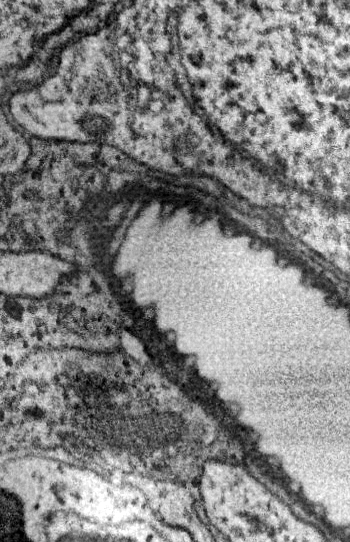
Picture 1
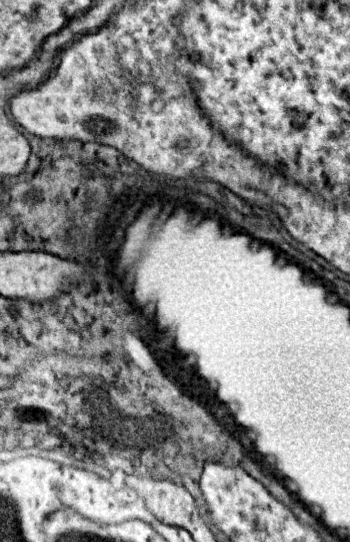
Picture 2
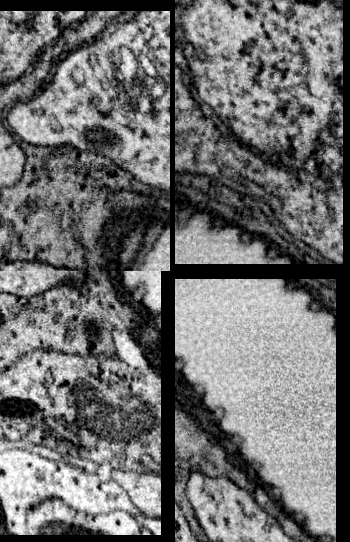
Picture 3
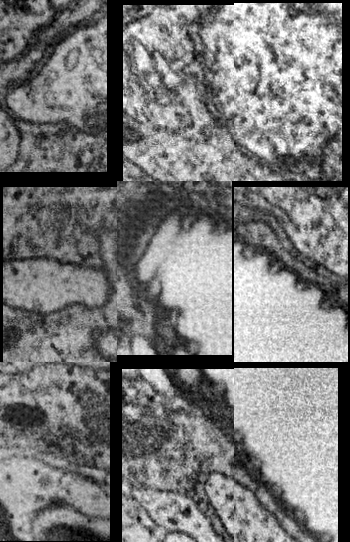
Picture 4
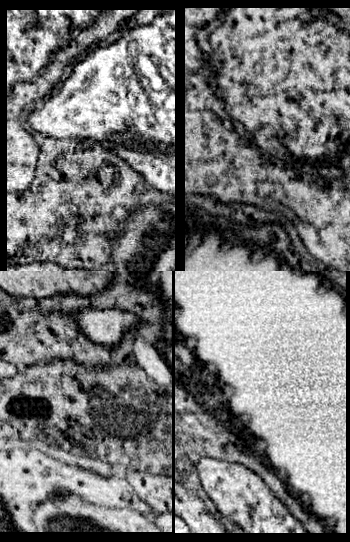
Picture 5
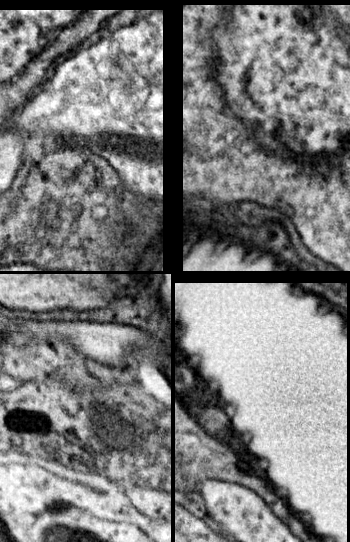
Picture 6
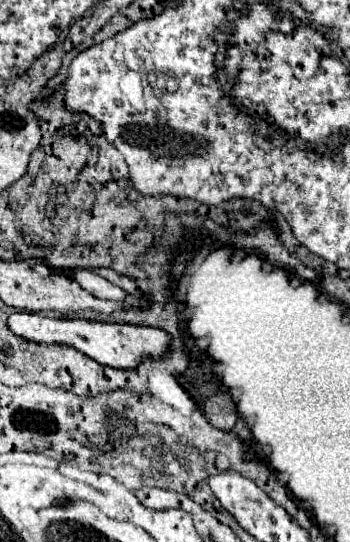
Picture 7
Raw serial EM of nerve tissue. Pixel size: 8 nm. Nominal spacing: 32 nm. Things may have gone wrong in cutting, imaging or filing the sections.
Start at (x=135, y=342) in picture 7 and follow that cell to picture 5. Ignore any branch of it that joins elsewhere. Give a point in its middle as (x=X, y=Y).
(x=105, y=327)

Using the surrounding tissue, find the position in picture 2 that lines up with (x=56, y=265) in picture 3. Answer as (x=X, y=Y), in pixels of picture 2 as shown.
(x=61, y=255)

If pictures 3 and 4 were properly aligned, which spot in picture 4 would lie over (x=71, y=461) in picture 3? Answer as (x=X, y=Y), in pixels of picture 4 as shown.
(x=77, y=468)

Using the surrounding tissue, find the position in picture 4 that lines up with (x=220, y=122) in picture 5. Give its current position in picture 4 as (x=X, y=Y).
(x=217, y=119)

